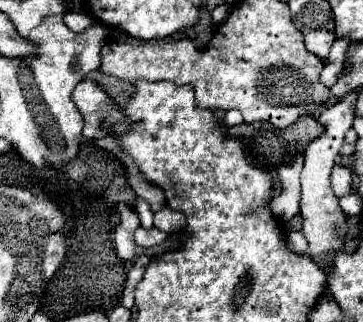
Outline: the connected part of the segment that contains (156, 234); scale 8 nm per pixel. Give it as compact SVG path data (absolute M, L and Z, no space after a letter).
M139 226L137 232L135 232L135 242L137 242L137 246L141 246L141 248L153 248L155 244L161 244L165 238L167 238L167 234L161 232L161 230L157 230L157 228L145 230L145 228Z

